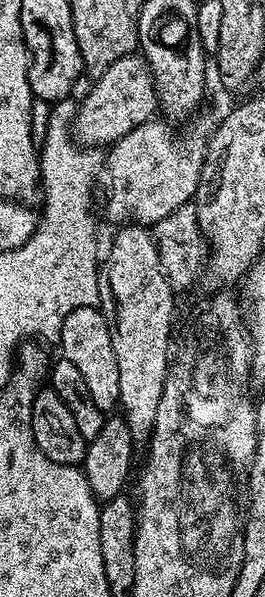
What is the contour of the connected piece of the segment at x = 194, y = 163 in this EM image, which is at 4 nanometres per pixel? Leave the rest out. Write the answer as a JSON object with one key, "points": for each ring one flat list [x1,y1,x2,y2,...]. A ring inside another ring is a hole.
{"points":[[163,118,147,120,137,130,129,130,125,138,110,145,105,156,105,176,111,181,107,184,107,216,119,222,134,221,140,226,154,226,161,218,169,218,173,210,192,203,199,179,203,173,203,156,207,152,208,129,191,128,184,136,178,136,172,125]]}

